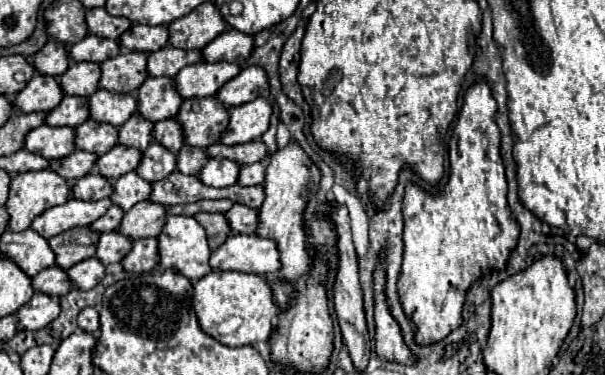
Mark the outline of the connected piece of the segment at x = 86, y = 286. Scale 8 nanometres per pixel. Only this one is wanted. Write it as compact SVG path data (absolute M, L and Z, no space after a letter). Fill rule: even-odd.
M91 257L73 265L73 269L69 269L67 275L73 281L73 285L77 285L83 291L89 291L105 277L105 265L97 257Z

